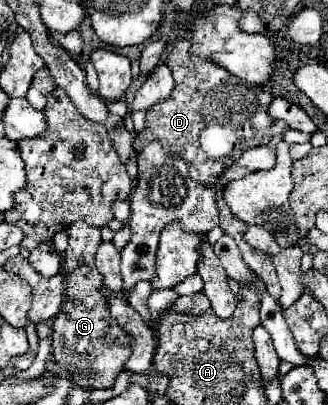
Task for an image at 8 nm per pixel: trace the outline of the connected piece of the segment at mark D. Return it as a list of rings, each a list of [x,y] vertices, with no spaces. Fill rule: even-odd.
[[[188,40],[176,42],[164,64],[172,70],[174,90],[168,100],[160,102],[146,114],[146,130],[152,140],[136,140],[136,152],[138,144],[158,140],[166,152],[188,164],[192,180],[208,184],[230,168],[246,148],[266,146],[274,136],[288,130],[282,120],[274,120],[268,114],[268,106],[274,98],[272,92],[236,80],[236,76],[208,60],[190,56]]]

